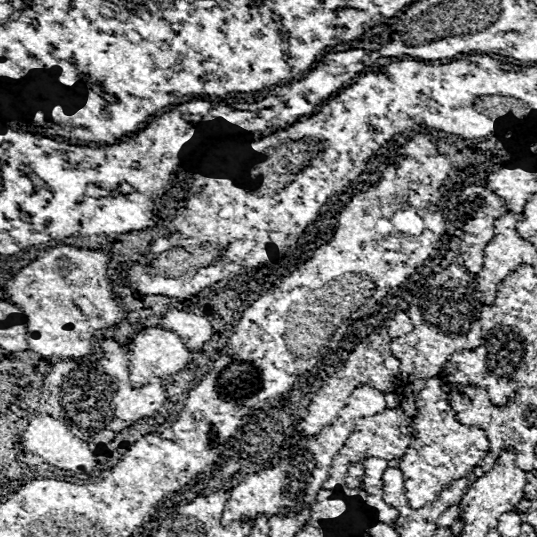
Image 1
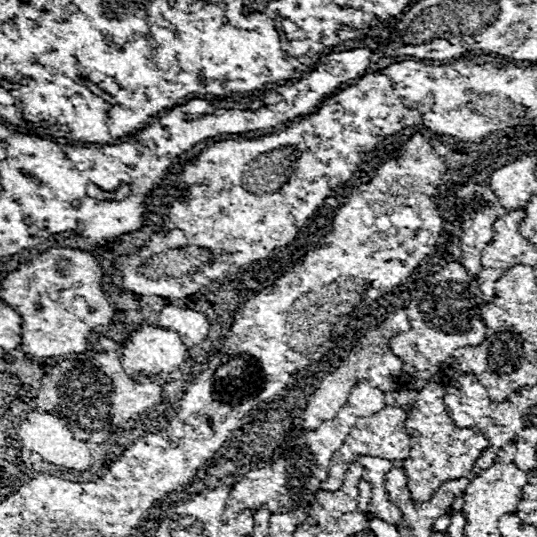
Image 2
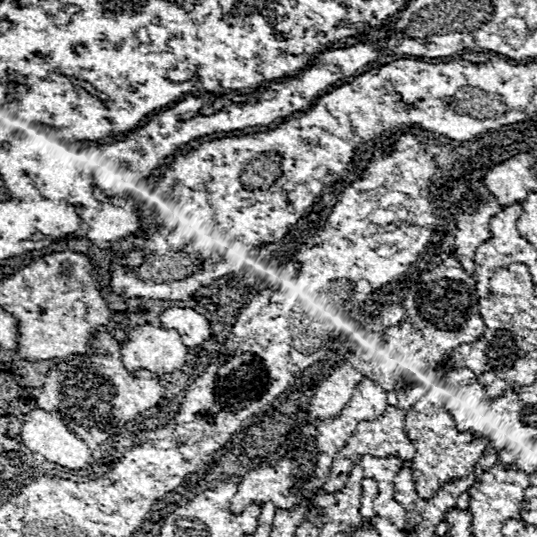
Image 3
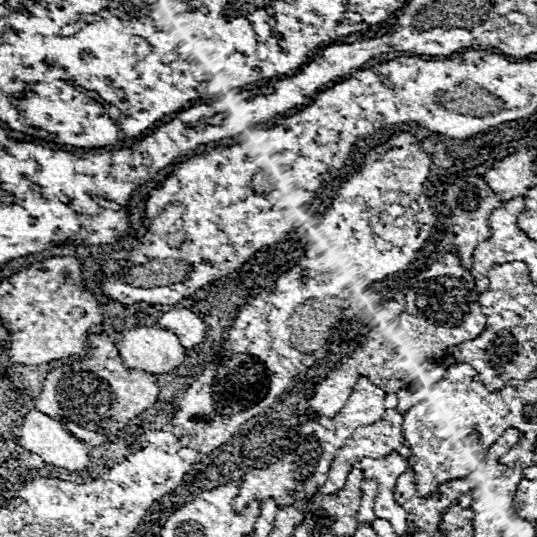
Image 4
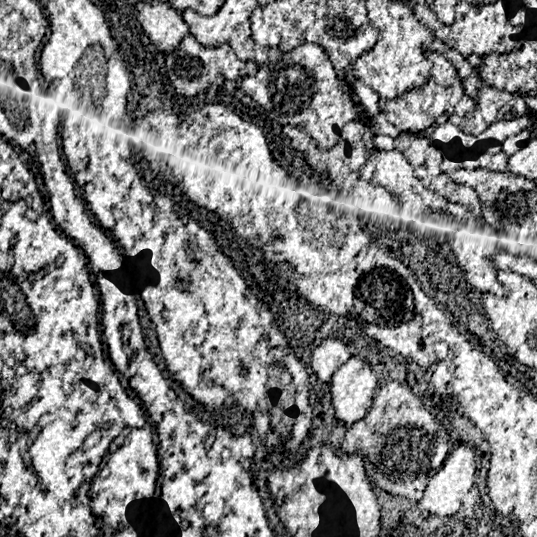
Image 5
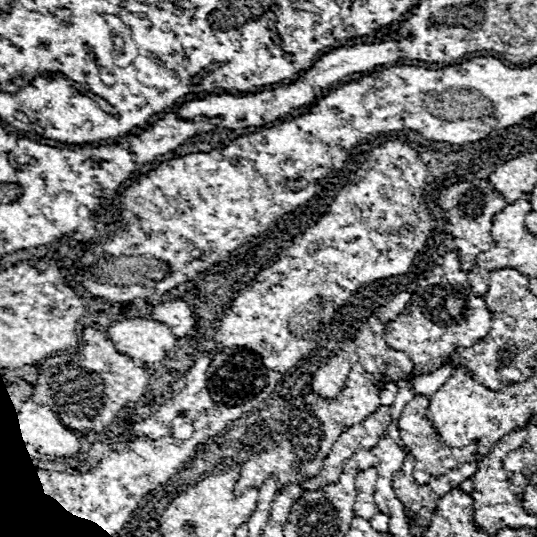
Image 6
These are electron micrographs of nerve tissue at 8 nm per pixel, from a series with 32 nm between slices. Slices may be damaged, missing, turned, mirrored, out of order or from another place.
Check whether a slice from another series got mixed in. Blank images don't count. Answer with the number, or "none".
none

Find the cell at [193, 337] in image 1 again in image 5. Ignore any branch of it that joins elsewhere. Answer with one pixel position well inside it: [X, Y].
[325, 358]

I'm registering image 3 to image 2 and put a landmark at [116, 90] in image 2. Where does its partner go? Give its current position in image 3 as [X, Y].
[112, 88]

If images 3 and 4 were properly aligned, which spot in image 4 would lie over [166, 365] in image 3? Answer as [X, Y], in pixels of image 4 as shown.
[165, 368]

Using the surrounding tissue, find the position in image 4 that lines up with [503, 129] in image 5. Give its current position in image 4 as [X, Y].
[398, 519]

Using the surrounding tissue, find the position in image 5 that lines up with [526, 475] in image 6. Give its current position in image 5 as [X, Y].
[458, 0]

